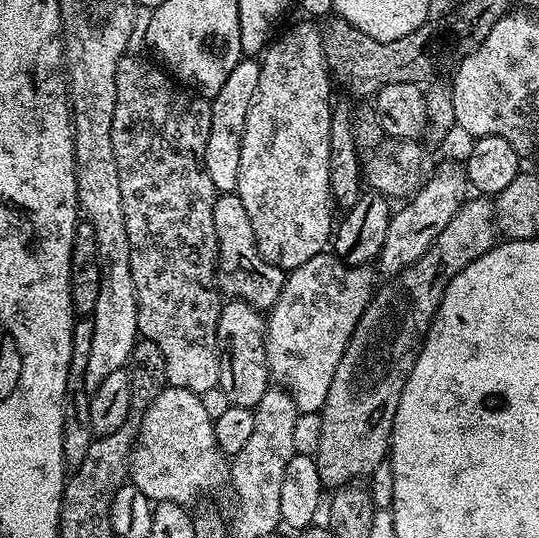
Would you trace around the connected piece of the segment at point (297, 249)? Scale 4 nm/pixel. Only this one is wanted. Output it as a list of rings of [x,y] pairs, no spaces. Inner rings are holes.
[[[303,21],[307,22],[279,34],[261,54],[261,80],[257,80],[249,116],[245,116],[241,172],[237,172],[234,191],[245,206],[260,256],[286,272],[324,253],[333,238],[329,188],[333,78],[323,54],[320,27],[314,21]]]

